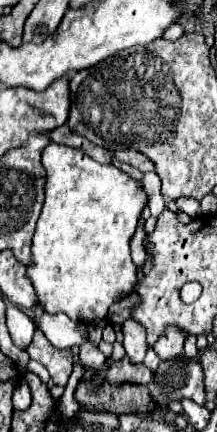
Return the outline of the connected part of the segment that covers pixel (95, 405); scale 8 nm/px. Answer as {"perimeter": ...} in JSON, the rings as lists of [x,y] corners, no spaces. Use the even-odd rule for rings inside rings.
{"perimeter":[[[80,382],[74,398],[78,404],[88,406],[96,412],[112,412],[116,416],[120,414],[150,414],[156,410],[156,402],[152,402],[150,390],[146,386],[110,386],[104,382],[98,390],[90,388],[88,382]]]}

